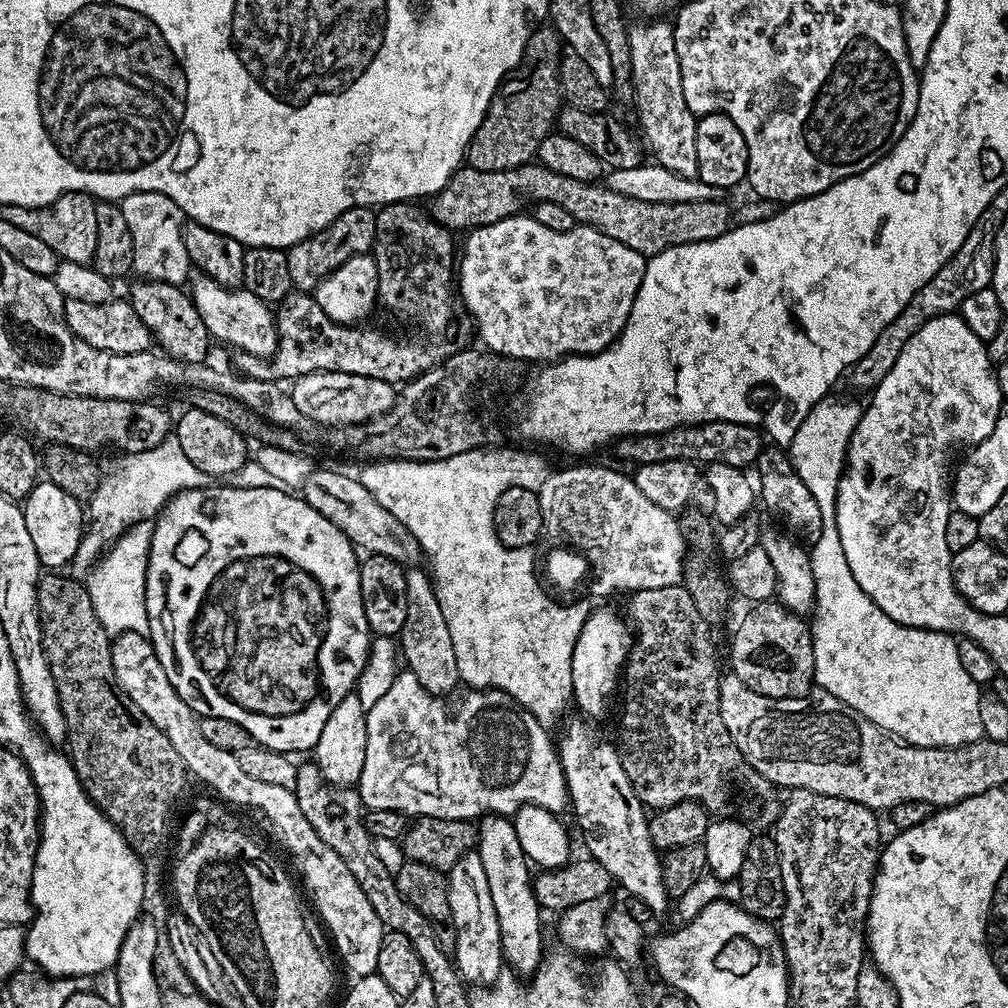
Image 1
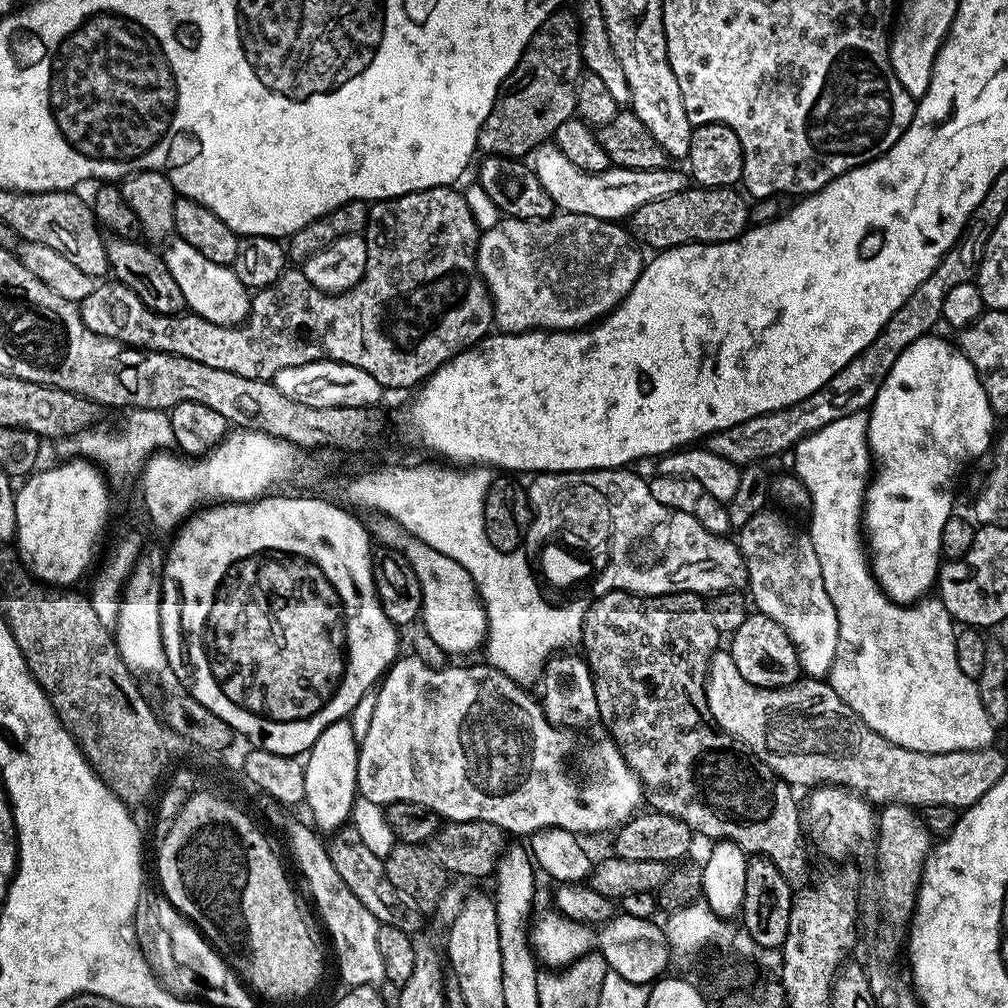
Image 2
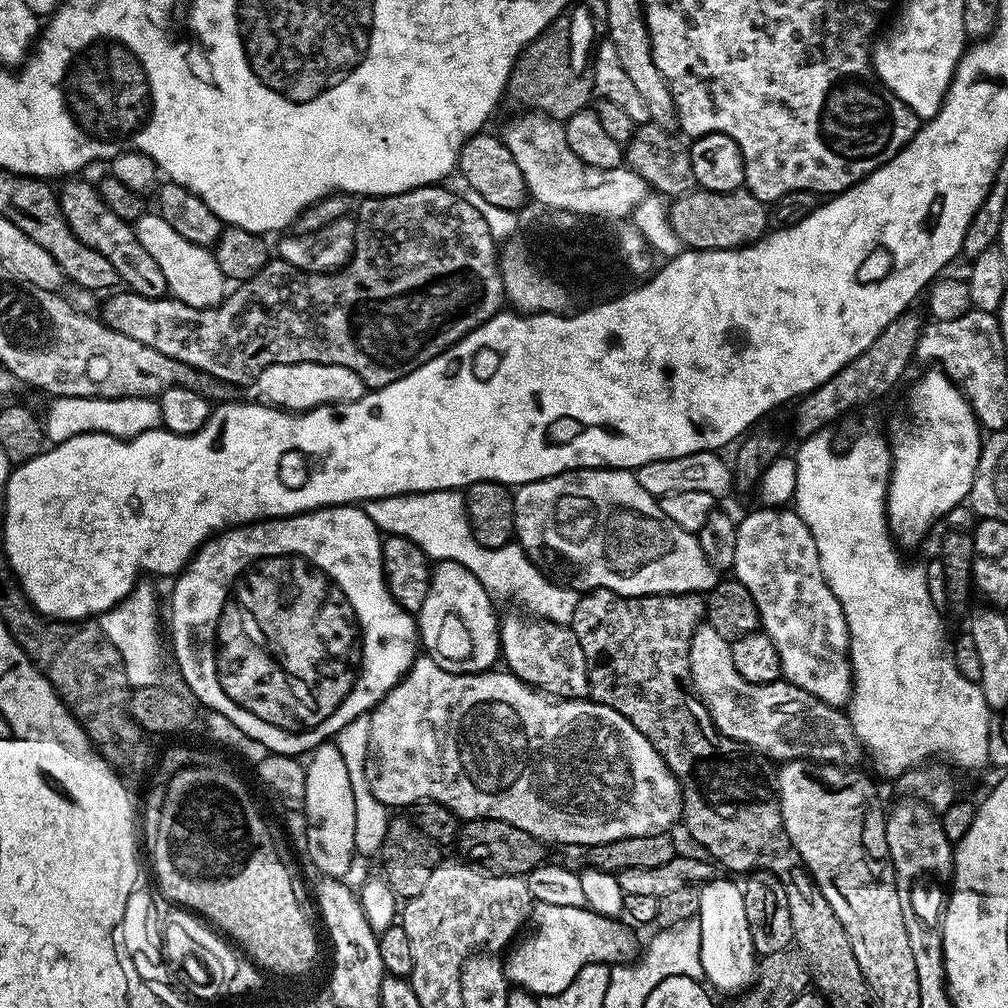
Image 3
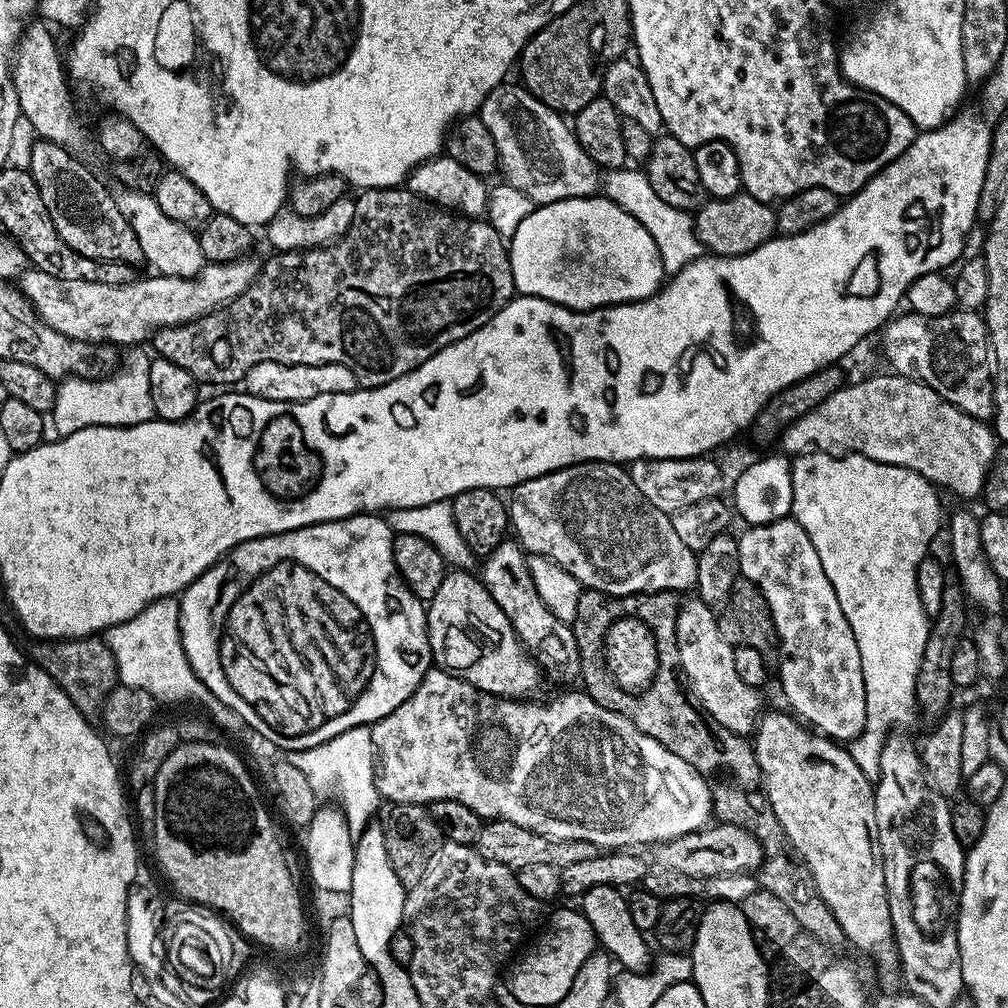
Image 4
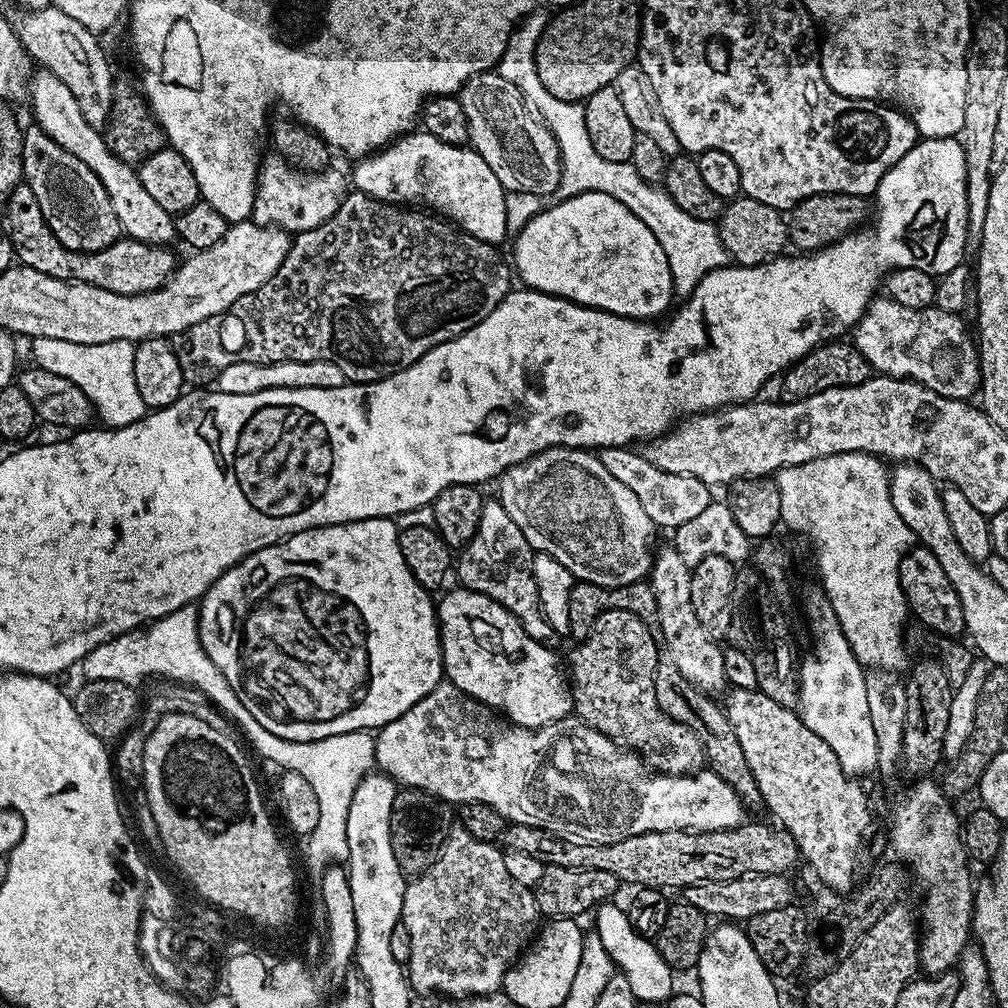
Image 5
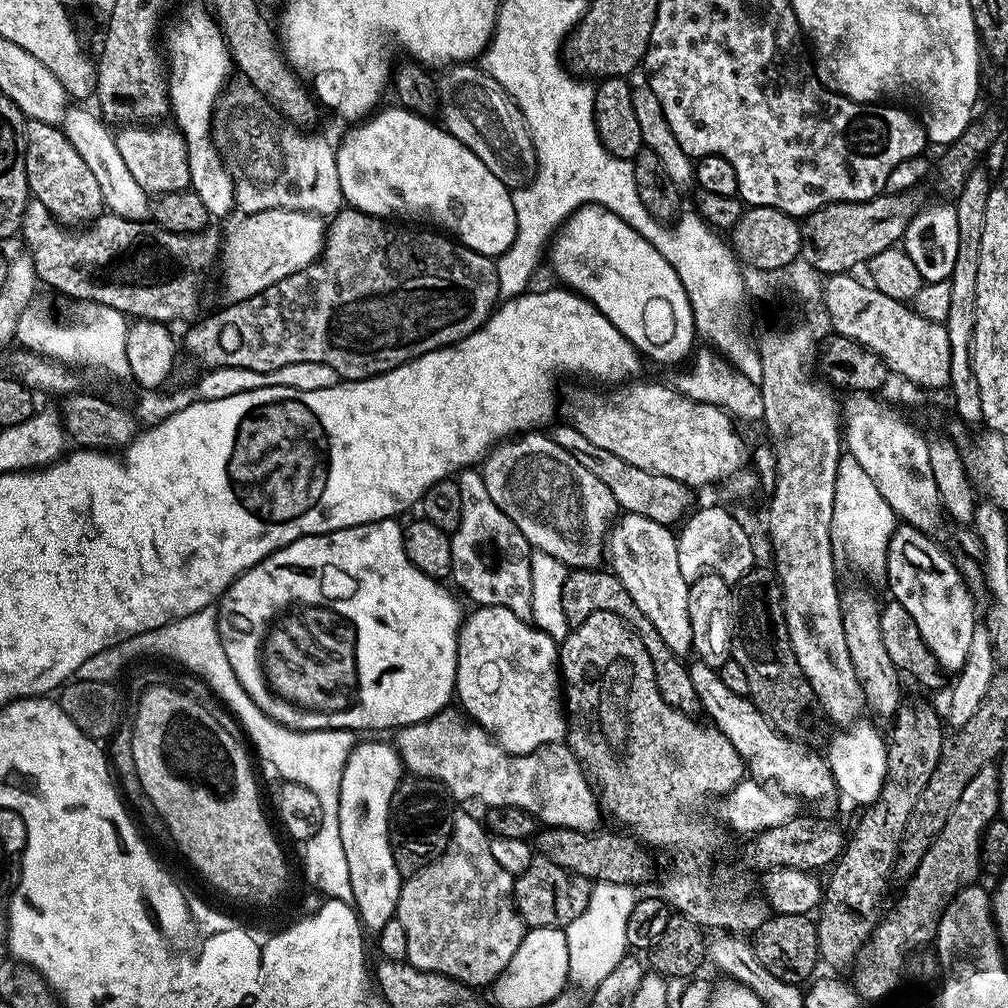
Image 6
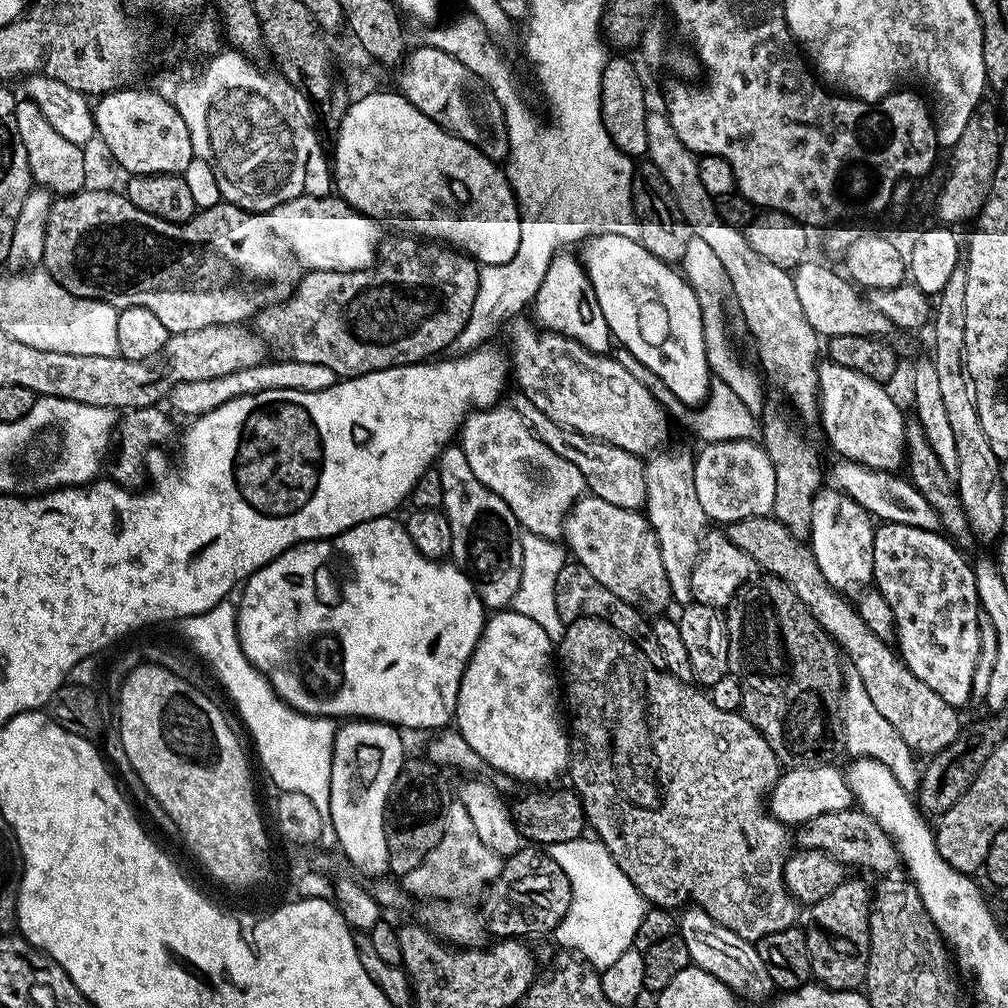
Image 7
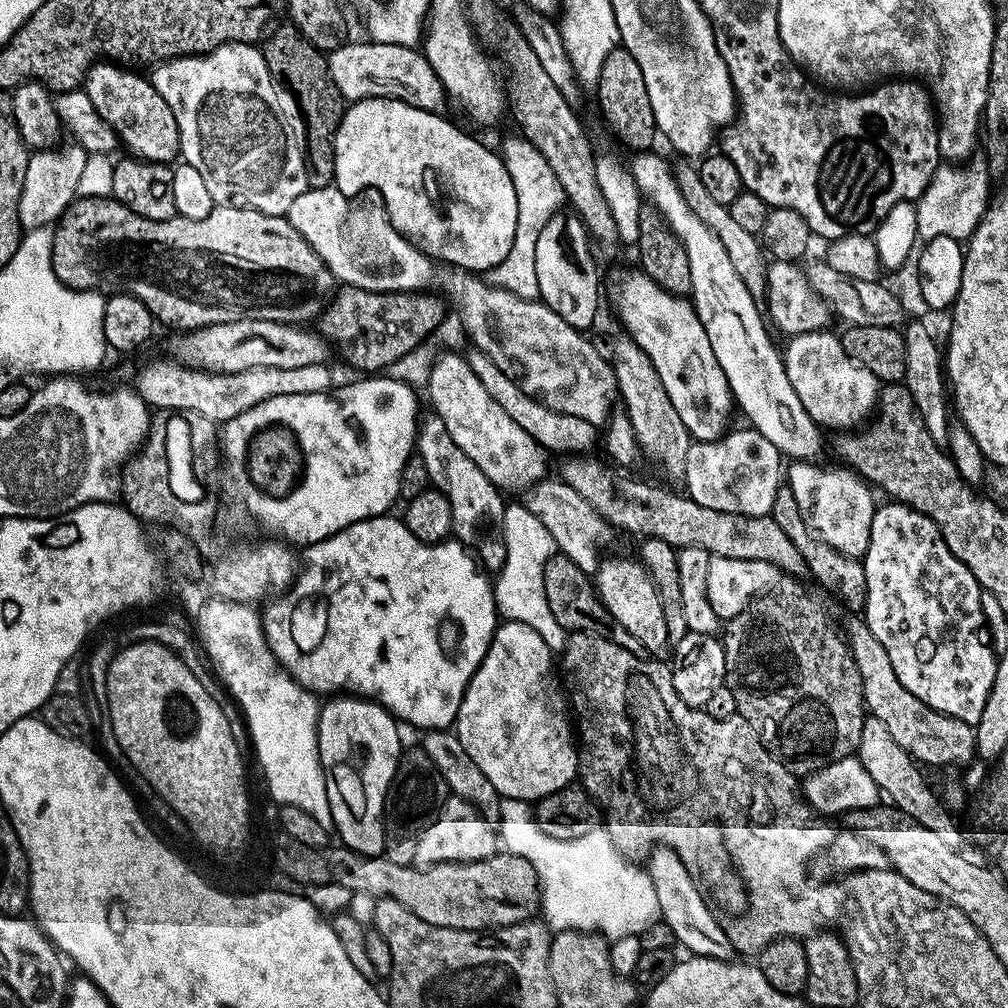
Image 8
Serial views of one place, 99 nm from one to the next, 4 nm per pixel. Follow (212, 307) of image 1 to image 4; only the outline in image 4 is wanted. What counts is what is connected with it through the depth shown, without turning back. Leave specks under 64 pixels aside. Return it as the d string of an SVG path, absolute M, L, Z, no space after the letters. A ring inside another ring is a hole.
M117 187L114 195L118 210L130 222L134 234L138 234L138 246L142 246L145 261L153 264L155 271L162 276L196 276L204 269L206 257L200 237L193 229L174 222L162 209L155 195L139 188Z

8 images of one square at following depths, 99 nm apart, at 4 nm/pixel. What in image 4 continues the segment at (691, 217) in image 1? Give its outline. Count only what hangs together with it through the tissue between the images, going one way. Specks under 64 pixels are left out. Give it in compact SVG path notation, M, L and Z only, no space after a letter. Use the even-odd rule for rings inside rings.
M747 194L734 196L718 196L705 199L704 203L694 213L696 236L701 245L713 256L741 256L752 252L758 246L762 246L768 240L777 235L776 213L772 204L763 204L758 198Z

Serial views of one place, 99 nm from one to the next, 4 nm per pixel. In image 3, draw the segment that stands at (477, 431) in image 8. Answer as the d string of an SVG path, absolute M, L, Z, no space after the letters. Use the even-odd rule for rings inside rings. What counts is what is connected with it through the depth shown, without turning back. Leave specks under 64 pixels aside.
M577 468L574 472L563 472L545 480L535 480L529 484L519 485L515 489L512 501L516 515L515 539L518 541L519 547L525 550L548 547L550 551L565 556L570 563L576 564L577 570L580 571L580 580L585 584L583 586L585 589L605 588L618 593L620 596L666 596L681 592L707 594L717 587L717 565L713 564L702 550L699 535L682 530L682 526L678 526L678 522L670 522L670 518L666 518L666 514L662 514L659 499L651 496L646 490L642 490L642 486L636 481L636 477L631 471L622 468Z

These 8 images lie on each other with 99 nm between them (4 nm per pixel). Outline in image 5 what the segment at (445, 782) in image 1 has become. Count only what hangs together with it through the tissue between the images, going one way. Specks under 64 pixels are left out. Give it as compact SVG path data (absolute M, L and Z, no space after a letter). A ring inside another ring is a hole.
M441 682L437 688L430 690L430 694L426 694L426 698L422 698L414 706L410 706L410 710L406 710L406 714L394 718L394 722L390 722L385 728L379 729L375 733L374 739L376 742L375 767L383 775L392 777L397 785L404 788L416 788L420 792L429 792L432 796L437 796L439 800L443 800L452 806L488 804L494 810L498 810L498 814L502 814L505 821L534 826L535 828L545 828L555 832L558 836L567 836L585 844L613 844L614 842L622 842L622 838L630 838L647 832L678 832L681 830L717 832L723 828L737 828L746 820L744 801L717 772L700 770L695 775L685 774L683 776L657 774L650 770L637 753L621 746L615 740L611 740L605 732L594 730L575 714L541 728L519 728L517 724L501 718L480 700L475 700L473 696L467 696L462 690L458 690L458 686L447 682Z

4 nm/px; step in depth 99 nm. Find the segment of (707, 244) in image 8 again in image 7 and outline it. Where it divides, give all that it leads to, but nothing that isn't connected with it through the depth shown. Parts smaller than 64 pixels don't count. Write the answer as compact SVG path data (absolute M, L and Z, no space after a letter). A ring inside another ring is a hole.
M838 458L834 462L824 476L827 487L854 498L870 516L883 523L914 526L915 529L926 531L938 532L943 529L937 511L926 502L926 498L913 487L910 480L890 470L867 468L853 460Z

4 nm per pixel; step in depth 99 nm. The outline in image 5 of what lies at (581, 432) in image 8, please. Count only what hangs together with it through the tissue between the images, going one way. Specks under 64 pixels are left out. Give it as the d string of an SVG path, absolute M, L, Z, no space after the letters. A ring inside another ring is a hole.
M628 446L602 448L599 449L598 458L602 466L606 466L606 470L610 470L614 478L618 478L618 482L622 482L629 490L634 490L634 495L638 498L638 502L642 502L646 514L650 514L652 521L661 529L675 530L683 523L690 522L692 518L697 518L698 514L702 514L702 510L706 510L714 501L713 489L706 482L660 470L639 451L632 451L636 450Z

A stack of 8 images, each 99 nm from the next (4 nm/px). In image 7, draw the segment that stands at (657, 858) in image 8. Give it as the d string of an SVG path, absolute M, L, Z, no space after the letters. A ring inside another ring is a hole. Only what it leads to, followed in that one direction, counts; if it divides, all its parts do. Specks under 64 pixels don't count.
M692 906L689 909L689 912L679 913L678 935L682 942L686 942L686 950L690 950L693 965L714 975L740 998L749 996L752 1000L760 1000L774 992L770 974L766 974L766 966L762 966L762 958L753 941L738 938L734 930L726 930L726 926L714 922L714 918L710 918L710 914L701 908Z

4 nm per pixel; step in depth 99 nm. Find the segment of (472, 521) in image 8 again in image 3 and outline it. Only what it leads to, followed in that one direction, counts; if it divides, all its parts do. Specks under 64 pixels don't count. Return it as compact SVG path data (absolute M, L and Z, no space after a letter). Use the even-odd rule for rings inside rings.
M516 612L500 620L503 663L508 663L505 665L519 680L531 684L549 697L562 700L585 699L588 696L586 654L582 654L582 646L571 627Z

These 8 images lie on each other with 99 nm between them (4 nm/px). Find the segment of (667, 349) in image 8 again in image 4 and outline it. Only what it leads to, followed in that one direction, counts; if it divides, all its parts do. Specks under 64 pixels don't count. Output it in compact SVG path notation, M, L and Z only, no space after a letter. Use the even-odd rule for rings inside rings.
M603 194L533 207L518 224L507 245L515 291L521 296L549 300L563 308L595 310L613 304L631 304L634 300L649 300L666 280L662 254L650 230Z

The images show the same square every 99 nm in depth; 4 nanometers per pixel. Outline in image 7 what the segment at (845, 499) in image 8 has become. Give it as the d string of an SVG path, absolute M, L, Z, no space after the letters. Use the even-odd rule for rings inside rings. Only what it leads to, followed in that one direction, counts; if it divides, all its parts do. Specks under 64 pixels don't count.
M827 486L820 488L813 498L810 547L818 562L818 570L826 574L826 582L845 597L855 597L873 583L875 537L873 517L863 506L844 492Z

